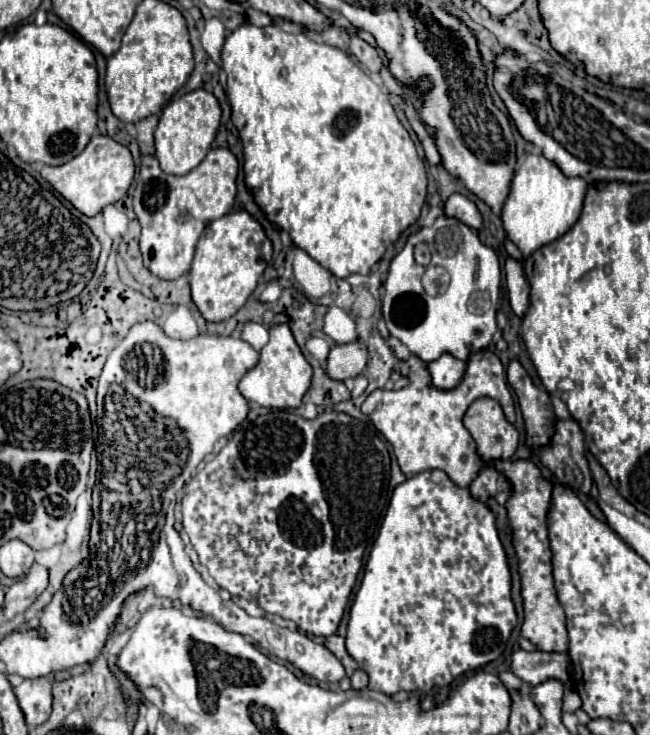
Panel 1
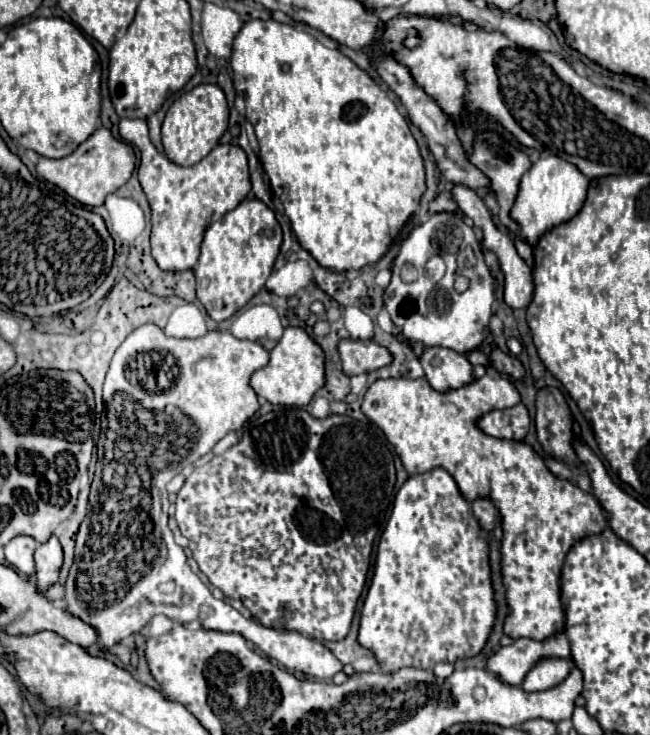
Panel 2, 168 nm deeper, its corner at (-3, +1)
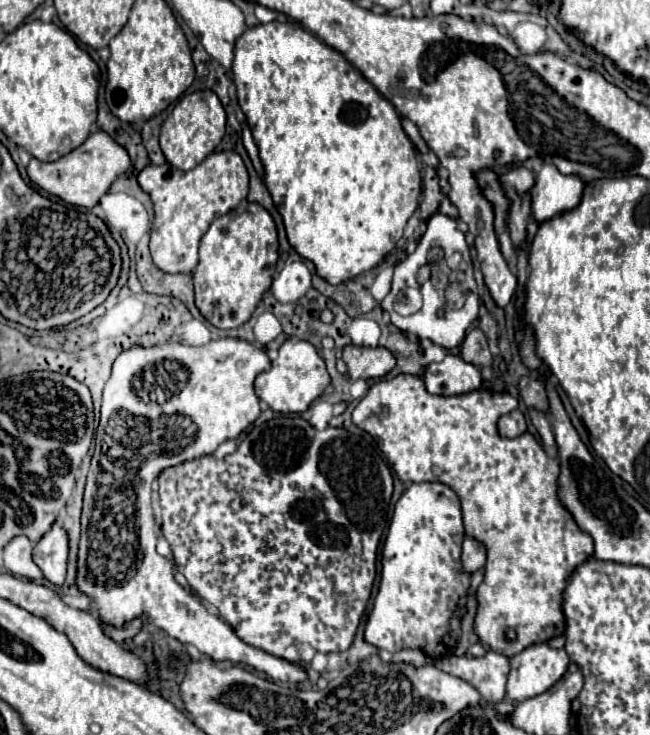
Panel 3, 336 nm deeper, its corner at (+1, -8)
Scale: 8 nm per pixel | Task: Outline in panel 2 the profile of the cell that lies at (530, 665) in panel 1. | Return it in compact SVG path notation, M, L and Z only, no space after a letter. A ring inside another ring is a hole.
M557 633L543 641L515 639L509 647L501 647L497 653L487 657L485 669L497 675L507 685L521 685L527 671L543 657L569 657L569 641L565 633Z

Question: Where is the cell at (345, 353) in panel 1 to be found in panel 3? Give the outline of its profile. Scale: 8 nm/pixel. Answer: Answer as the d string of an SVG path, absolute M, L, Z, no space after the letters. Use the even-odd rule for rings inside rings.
M345 346L343 348L343 362L347 366L347 376L351 380L373 380L387 376L393 366L395 358L387 348L361 348L361 346Z

